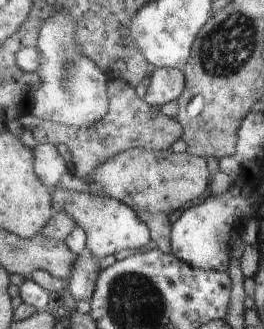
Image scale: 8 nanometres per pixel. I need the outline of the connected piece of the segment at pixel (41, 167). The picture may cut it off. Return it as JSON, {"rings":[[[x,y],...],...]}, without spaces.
{"rings":[[[40,144],[35,147],[36,165],[35,170],[39,176],[49,186],[59,186],[64,173],[70,173],[66,159],[58,151],[58,146],[54,144]]]}

